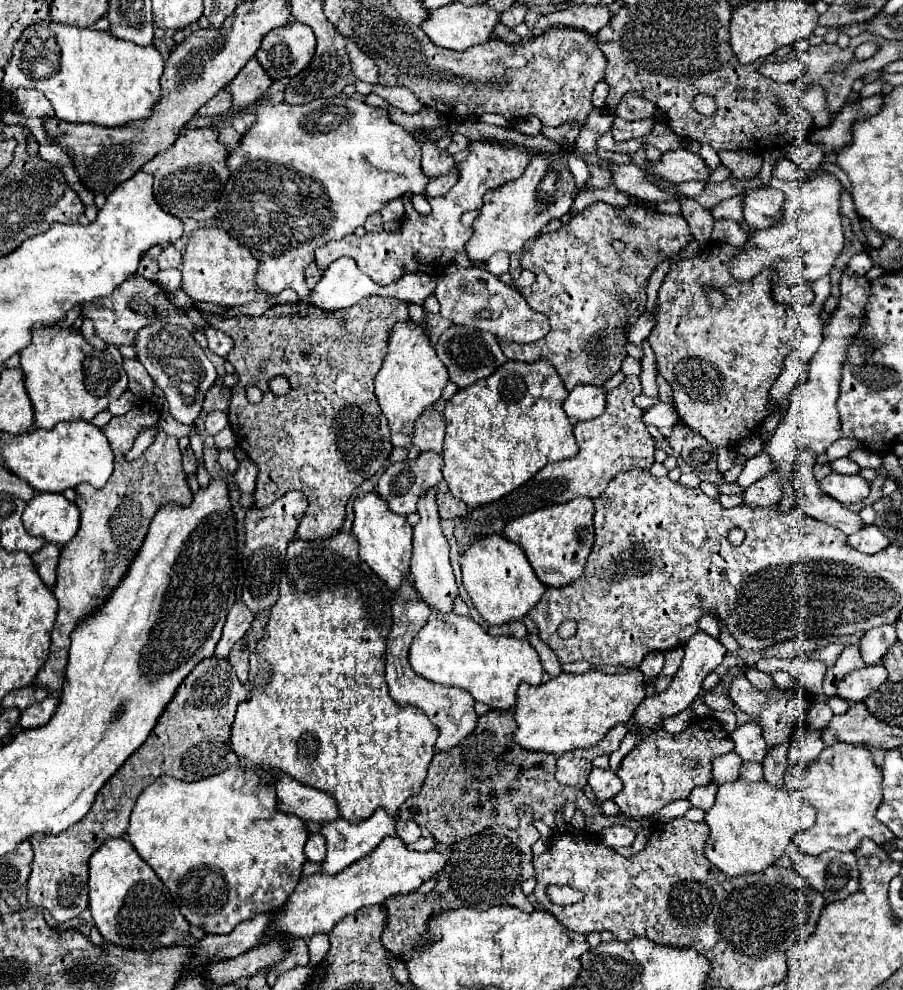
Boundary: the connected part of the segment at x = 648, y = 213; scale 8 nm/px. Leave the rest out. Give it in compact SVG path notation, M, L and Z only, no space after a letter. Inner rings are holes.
M594 202L570 218L560 230L548 232L544 236L534 238L520 258L520 266L536 274L536 280L530 288L520 288L520 296L528 302L528 306L540 314L546 314L552 330L544 340L532 344L504 344L498 340L504 356L508 360L520 362L536 362L548 358L558 370L566 390L572 390L576 384L592 384L602 386L610 376L614 376L622 360L628 356L628 330L630 326L646 312L646 286L654 268L664 262L672 252L680 252L694 236L686 224L686 220L670 214L662 214L654 208L628 206L628 208L612 208L606 202ZM612 242L624 242L624 250L616 252Z

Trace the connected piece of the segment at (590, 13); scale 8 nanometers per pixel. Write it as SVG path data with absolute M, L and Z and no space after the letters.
M572 4L566 10L540 16L530 34L540 36L550 26L574 28L574 30L582 30L582 32L588 32L588 34L596 34L602 26L606 26L610 22L610 18L612 18L612 12L606 6L600 6L600 4L594 4L594 6Z

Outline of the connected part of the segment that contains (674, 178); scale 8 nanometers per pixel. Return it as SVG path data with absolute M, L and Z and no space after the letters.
M678 148L674 152L664 152L660 160L648 162L646 174L654 174L656 178L662 178L672 184L688 182L688 180L708 180L708 168L704 160L684 148Z

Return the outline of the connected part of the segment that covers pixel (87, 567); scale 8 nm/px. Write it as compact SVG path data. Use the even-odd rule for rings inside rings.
M146 400L134 404L134 408L124 416L112 416L112 420L102 428L114 452L114 472L110 480L100 490L92 488L90 484L76 486L76 506L82 512L82 522L76 536L66 546L62 546L58 580L52 588L58 600L58 618L52 630L50 656L36 678L36 684L48 688L50 692L60 692L62 688L68 662L70 632L74 630L80 618L100 608L110 596L110 592L116 588L116 584L120 584L130 562L140 550L144 536L148 534L148 526L154 514L158 512L160 504L192 502L192 492L188 488L186 472L182 468L182 454L174 436L168 436L164 430L158 430L156 442L148 446L140 458L126 460L126 452L132 448L138 430L144 426L158 426L158 418L160 416L156 406L152 406Z

